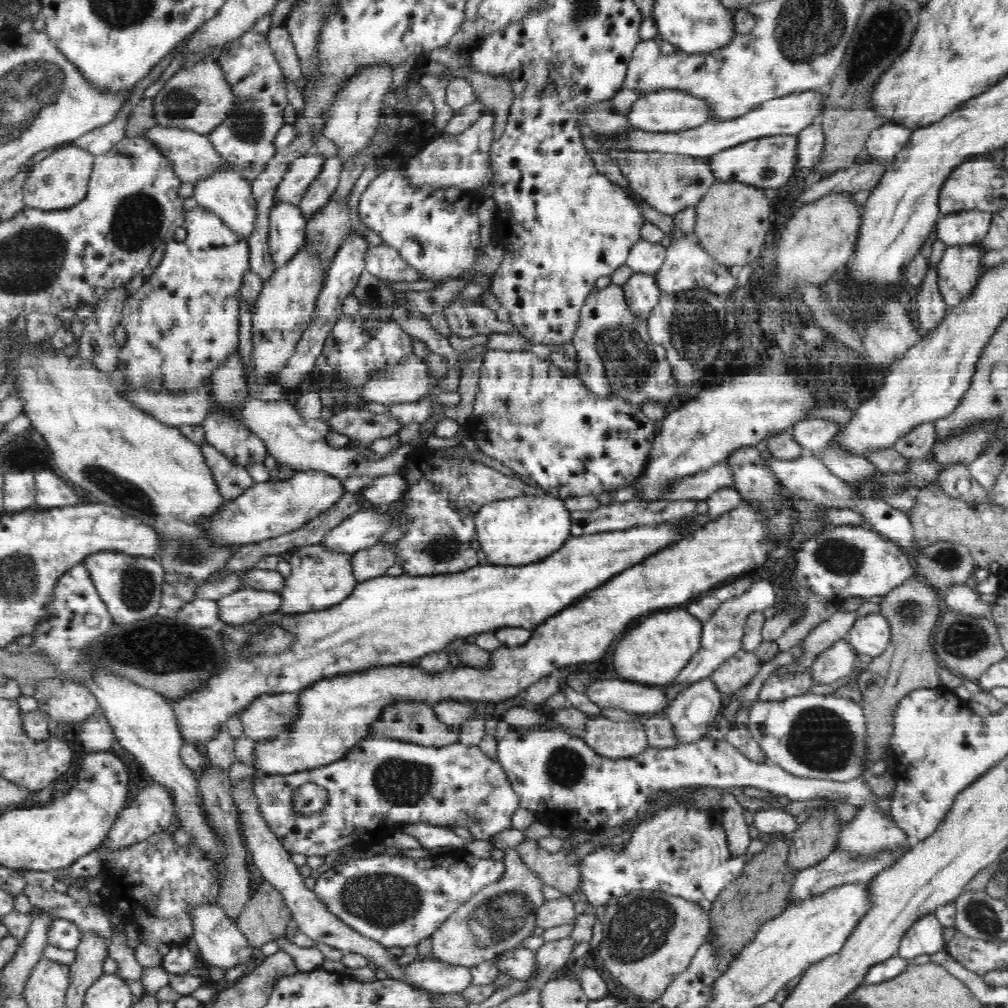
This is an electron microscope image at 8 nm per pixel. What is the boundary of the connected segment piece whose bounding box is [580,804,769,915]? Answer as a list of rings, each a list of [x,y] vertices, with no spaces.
[[[682,804],[660,809],[632,830],[632,838],[618,854],[614,854],[611,851],[611,844],[606,843],[602,848],[583,857],[580,863],[582,894],[586,896],[587,902],[595,907],[594,902],[598,902],[598,906],[606,905],[612,896],[624,896],[634,891],[662,891],[663,894],[678,896],[687,903],[695,904],[709,915],[722,889],[742,874],[747,861],[762,852],[768,843],[756,837],[744,854],[733,855],[727,843],[724,827],[710,820],[706,809],[696,809],[696,807],[688,809]]]

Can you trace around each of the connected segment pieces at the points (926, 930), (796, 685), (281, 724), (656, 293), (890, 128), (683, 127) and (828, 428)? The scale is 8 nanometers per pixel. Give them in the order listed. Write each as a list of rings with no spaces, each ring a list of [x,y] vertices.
[[[935,914],[921,916],[904,933],[899,944],[898,956],[911,960],[920,954],[933,955],[944,951],[942,927]]]
[[[804,672],[796,678],[786,678],[786,680],[780,680],[780,678],[774,676],[762,686],[757,700],[784,701],[794,696],[804,696],[813,686],[816,686],[814,685],[814,677],[808,672]]]
[[[280,693],[274,697],[265,695],[254,700],[239,716],[243,734],[258,743],[287,732],[297,715],[298,704],[298,693]]]
[[[634,273],[621,288],[625,292],[625,299],[632,308],[632,313],[642,319],[649,317],[662,293],[657,278],[652,273]]]
[[[884,123],[874,129],[866,140],[869,159],[888,166],[902,148],[909,146],[914,129],[901,123]]]
[[[666,90],[654,91],[653,93],[643,94],[638,100],[634,101],[627,115],[627,122],[633,130],[647,132],[648,135],[672,135],[680,131],[688,131],[691,128],[702,126],[710,120],[711,108],[707,108],[706,102],[694,98],[694,95],[683,94],[682,91]]]
[[[824,418],[798,423],[790,432],[807,452],[826,447],[839,434],[838,424],[834,420],[824,420]]]

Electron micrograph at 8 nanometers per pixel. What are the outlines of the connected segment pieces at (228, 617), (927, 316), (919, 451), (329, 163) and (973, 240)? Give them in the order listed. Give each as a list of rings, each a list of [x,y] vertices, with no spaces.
[[[242,587],[217,600],[220,624],[242,626],[246,622],[256,622],[260,616],[278,611],[282,599],[278,590],[259,591]]]
[[[936,267],[929,269],[927,278],[917,293],[919,331],[922,336],[931,329],[936,328],[949,310],[949,306],[944,302],[943,296],[938,289],[938,272]]]
[[[924,422],[900,437],[893,447],[907,459],[924,462],[936,446],[935,431],[934,422]]]
[[[337,156],[326,158],[318,178],[310,184],[299,205],[307,222],[316,219],[329,206],[339,186],[342,170],[343,164]]]
[[[968,211],[960,214],[942,215],[935,226],[937,239],[950,246],[976,245],[989,232],[992,214],[990,212]]]

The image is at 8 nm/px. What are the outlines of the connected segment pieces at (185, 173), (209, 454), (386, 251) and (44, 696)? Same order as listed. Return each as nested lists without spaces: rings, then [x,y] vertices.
[[[157,124],[154,128],[143,131],[140,136],[144,141],[150,142],[152,147],[158,149],[160,155],[171,163],[176,177],[182,183],[196,184],[200,178],[204,178],[222,168],[222,164],[225,162],[223,157],[212,148],[209,136],[200,136],[194,131],[163,127]]]
[[[204,442],[201,445],[201,451],[206,457],[206,462],[212,471],[212,479],[216,481],[218,491],[224,500],[236,498],[244,489],[254,484],[252,477],[242,465],[232,464],[230,459],[214,446]]]
[[[384,243],[368,248],[364,268],[378,279],[392,283],[426,280],[424,275],[412,268],[395,248],[388,247]]]
[[[52,679],[39,685],[33,696],[51,720],[60,724],[82,722],[98,710],[98,700],[78,683]]]

